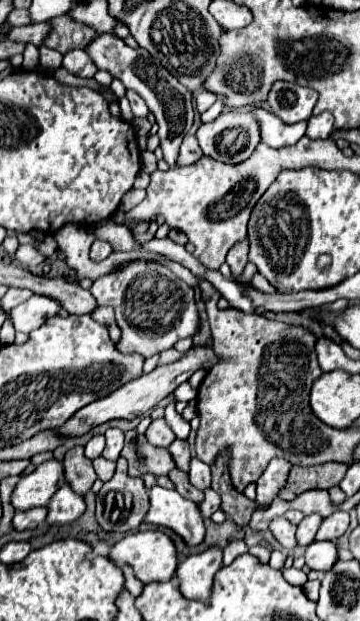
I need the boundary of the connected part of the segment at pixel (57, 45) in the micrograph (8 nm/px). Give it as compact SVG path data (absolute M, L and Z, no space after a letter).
M56 16L48 20L48 24L52 32L48 34L48 40L44 42L44 46L54 48L62 54L74 48L84 48L94 36L98 36L98 32L94 32L90 26L74 22L70 16Z

